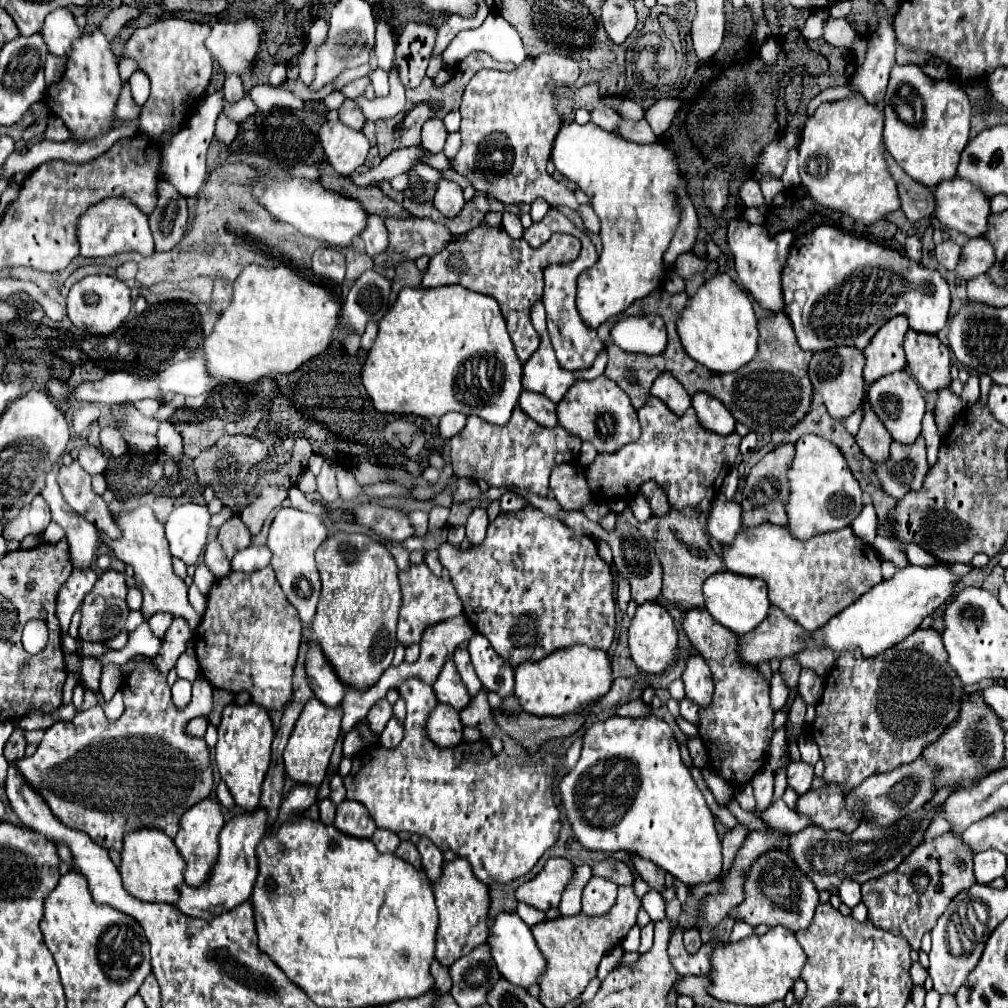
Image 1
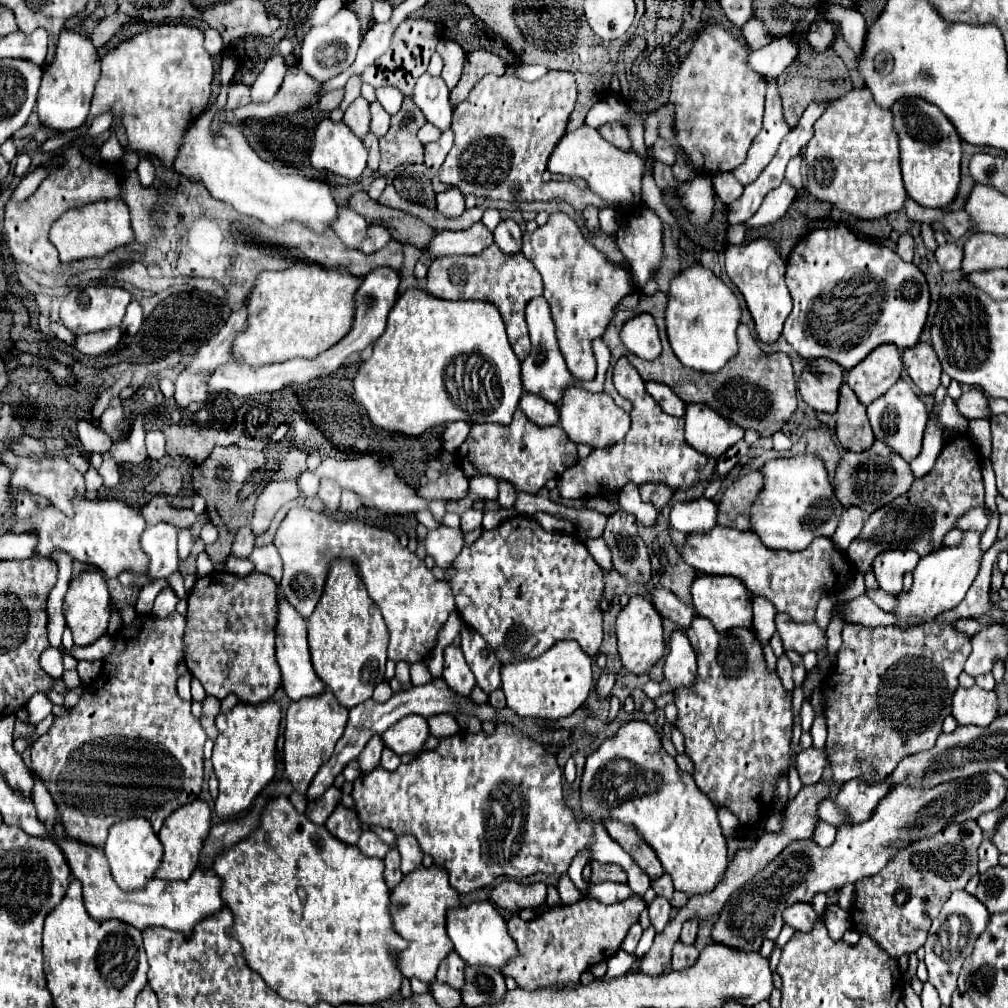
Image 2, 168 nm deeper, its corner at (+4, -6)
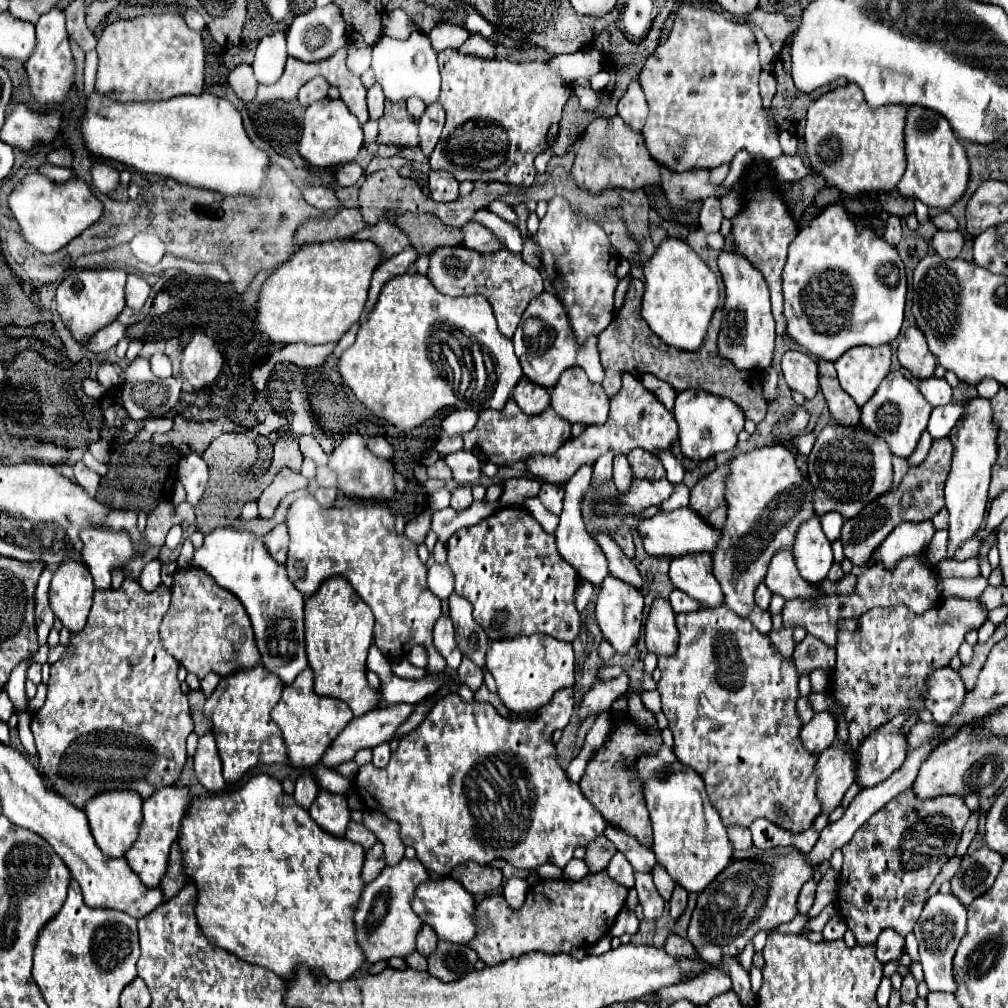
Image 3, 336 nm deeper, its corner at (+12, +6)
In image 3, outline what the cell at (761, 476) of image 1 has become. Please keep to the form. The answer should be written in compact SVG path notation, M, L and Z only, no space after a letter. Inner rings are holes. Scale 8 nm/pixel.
M723 464L711 474L703 476L691 490L689 506L699 516L703 516L711 526L717 528L721 528L727 520L727 500L725 500L727 478L729 478L729 466Z

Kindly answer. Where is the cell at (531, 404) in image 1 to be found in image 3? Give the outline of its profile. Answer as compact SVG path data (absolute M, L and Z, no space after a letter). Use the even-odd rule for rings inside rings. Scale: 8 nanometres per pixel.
M525 376L519 380L519 384L513 390L513 400L517 402L517 406L525 412L525 414L537 414L543 412L545 408L549 408L549 390L541 388L537 384L533 384L531 380L527 380Z

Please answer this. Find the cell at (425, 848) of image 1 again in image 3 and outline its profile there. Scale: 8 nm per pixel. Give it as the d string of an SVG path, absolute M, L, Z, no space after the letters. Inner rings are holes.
M367 810L363 814L363 826L369 828L379 838L379 842L385 846L387 866L399 864L403 858L403 852L405 852L405 844L403 844L401 834L399 834L399 824L395 820L389 820L381 812Z

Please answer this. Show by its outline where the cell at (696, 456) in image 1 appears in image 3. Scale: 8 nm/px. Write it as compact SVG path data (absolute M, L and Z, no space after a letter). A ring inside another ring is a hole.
M621 372L621 382L621 390L611 398L609 420L601 426L585 428L581 436L567 440L567 444L561 446L553 456L533 456L533 460L527 460L531 474L549 484L563 486L581 466L595 464L595 460L607 452L613 452L613 456L627 456L633 448L645 448L647 452L657 454L657 450L669 450L677 444L677 422L673 414L657 400L657 396L653 396L653 392L649 392L641 380L629 372Z

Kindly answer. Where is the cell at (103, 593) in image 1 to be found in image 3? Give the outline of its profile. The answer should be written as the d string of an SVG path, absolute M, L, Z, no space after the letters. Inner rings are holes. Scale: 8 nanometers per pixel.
M67 560L53 576L49 602L53 614L71 632L81 632L87 624L87 616L93 600L93 580L89 568L83 562Z

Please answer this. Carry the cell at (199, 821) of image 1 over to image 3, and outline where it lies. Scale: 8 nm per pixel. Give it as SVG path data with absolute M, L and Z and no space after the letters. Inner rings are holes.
M167 786L167 788L157 790L149 800L143 802L143 822L141 822L139 838L137 838L137 844L133 844L133 848L125 854L125 860L145 886L157 886L161 882L163 874L167 872L169 850L171 850L171 844L179 836L179 828L189 810L191 798L193 798L193 794L189 788Z

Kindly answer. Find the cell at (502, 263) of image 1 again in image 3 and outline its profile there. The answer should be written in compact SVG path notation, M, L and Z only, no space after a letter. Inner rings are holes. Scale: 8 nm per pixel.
M441 246L441 248L435 248L429 254L429 258L431 258L431 264L429 264L427 278L431 280L431 284L441 294L447 294L447 296L469 296L469 294L485 296L493 306L499 332L507 338L513 338L513 332L529 300L543 292L541 272L525 264L521 254L509 252L507 248L501 248L491 254L481 254L465 246Z

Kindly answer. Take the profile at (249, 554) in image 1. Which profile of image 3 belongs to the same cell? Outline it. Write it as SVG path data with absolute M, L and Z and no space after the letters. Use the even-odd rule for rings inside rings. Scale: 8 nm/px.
M285 524L275 526L271 532L267 532L263 536L263 542L271 554L271 558L279 564L285 564L285 556L287 556L287 532L285 532Z

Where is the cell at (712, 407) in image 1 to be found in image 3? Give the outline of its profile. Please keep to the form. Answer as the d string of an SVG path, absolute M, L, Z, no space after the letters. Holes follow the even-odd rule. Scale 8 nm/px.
M691 388L677 394L673 416L679 424L679 446L683 454L693 462L703 462L719 452L733 450L737 444L737 434L741 432L745 422L745 414L737 404L721 396L701 392L699 388Z

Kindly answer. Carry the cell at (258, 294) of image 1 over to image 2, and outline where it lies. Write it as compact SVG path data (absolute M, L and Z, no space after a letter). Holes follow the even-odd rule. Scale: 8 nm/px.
M293 264L287 270L281 272L263 272L257 278L255 288L251 290L247 298L247 328L235 338L233 346L233 358L235 362L245 362L249 366L265 366L265 364L277 364L291 358L315 358L345 332L353 326L353 296L355 290L361 286L359 278L347 272L345 268L325 268L317 264Z

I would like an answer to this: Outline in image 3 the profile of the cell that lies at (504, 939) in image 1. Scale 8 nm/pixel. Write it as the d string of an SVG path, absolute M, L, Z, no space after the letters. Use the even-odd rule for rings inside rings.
M439 878L439 880L429 880L421 884L415 892L413 900L413 910L421 916L425 924L429 924L441 940L453 942L453 944L469 944L475 934L477 934L477 922L475 922L475 898L473 894L465 892L459 882L453 878Z

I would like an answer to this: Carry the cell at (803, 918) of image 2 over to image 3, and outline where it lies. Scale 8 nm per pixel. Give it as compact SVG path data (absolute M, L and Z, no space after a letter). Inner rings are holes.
M809 880L805 886L803 886L803 890L801 890L801 894L799 894L799 900L797 900L797 908L799 908L799 912L801 914L807 914L809 910L811 910L811 906L813 906L813 900L815 900L815 882L813 880Z

